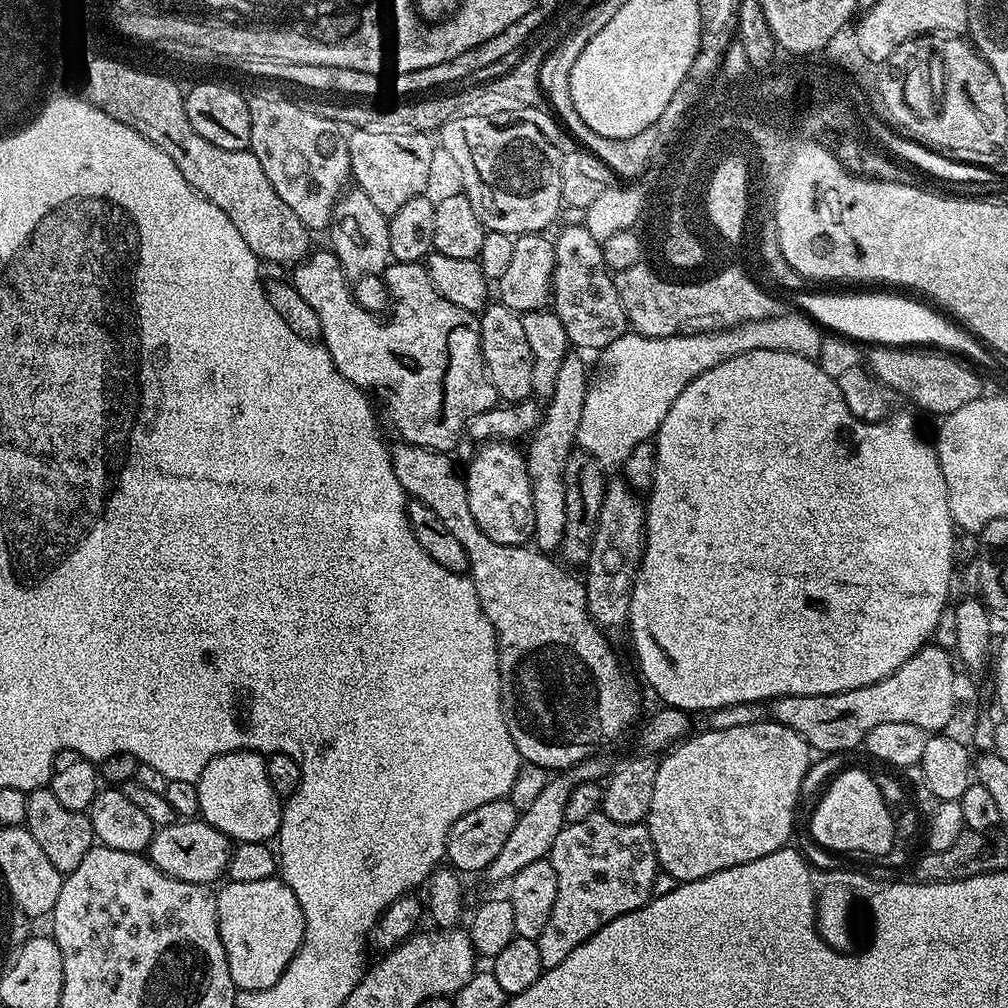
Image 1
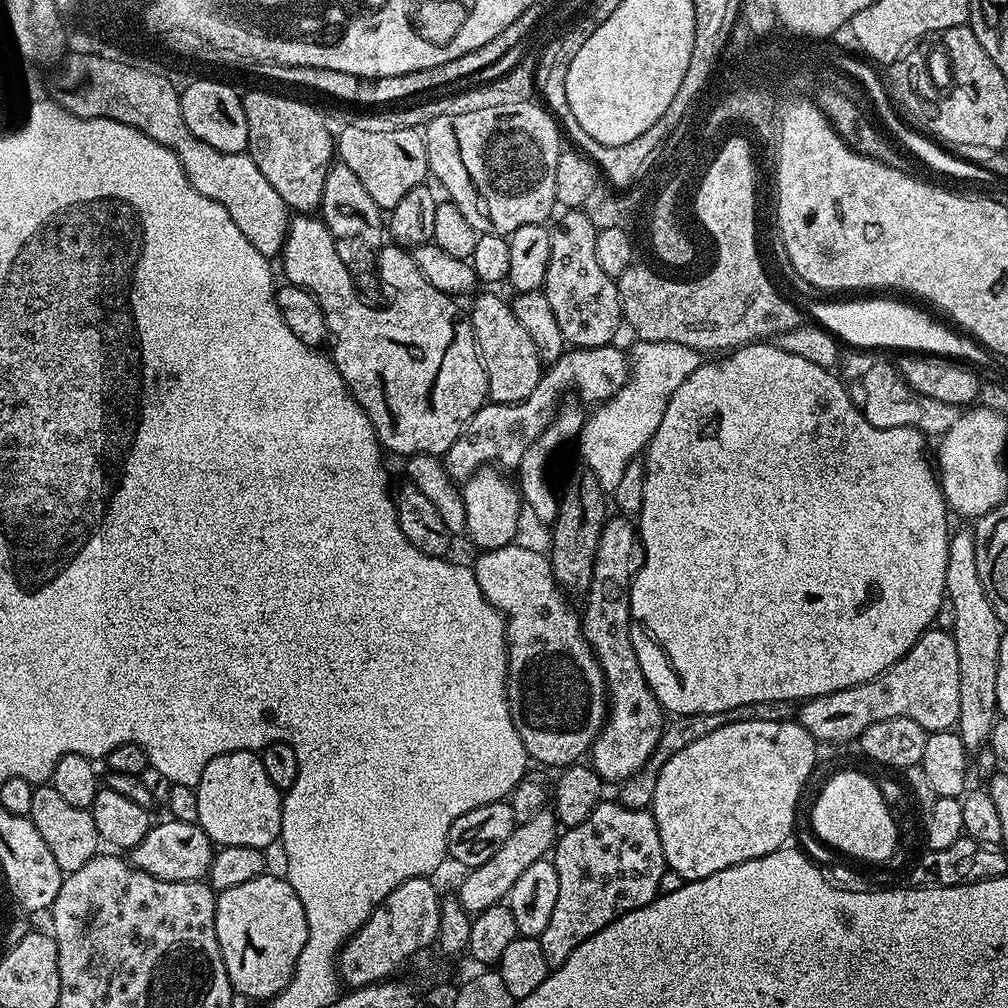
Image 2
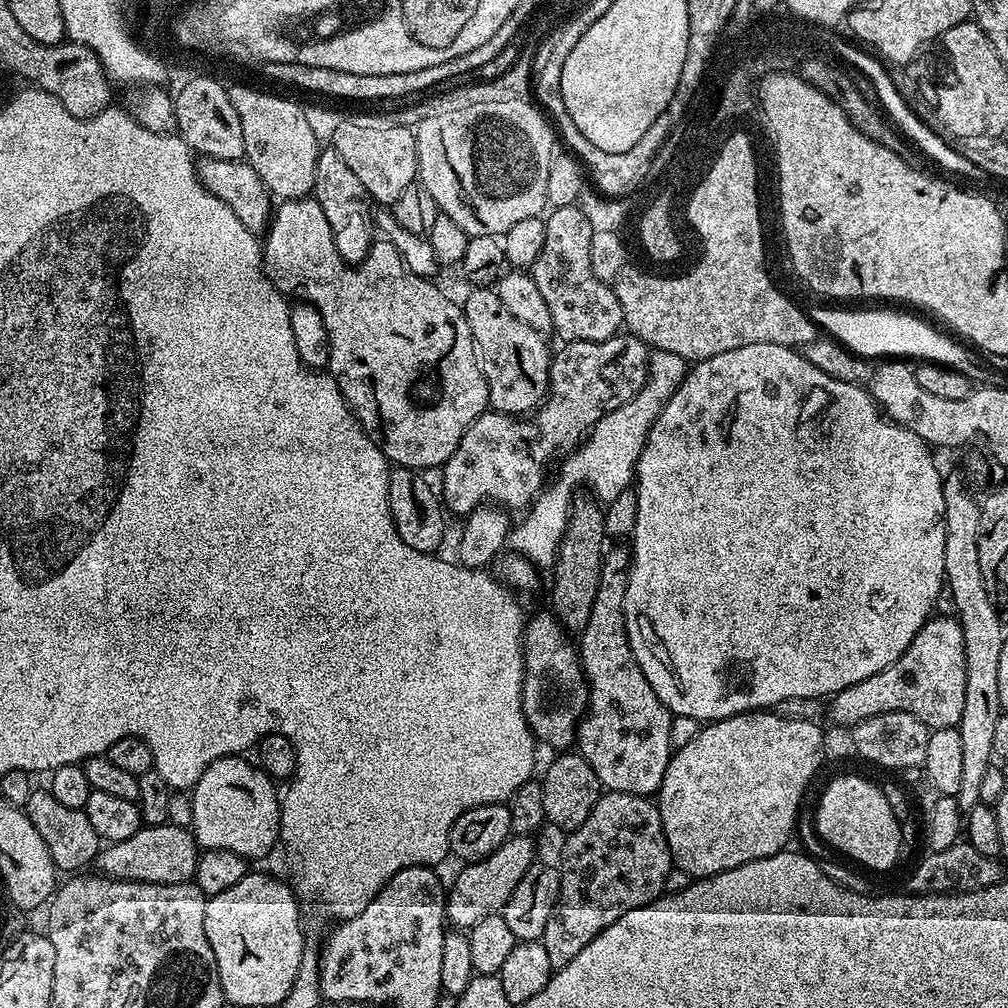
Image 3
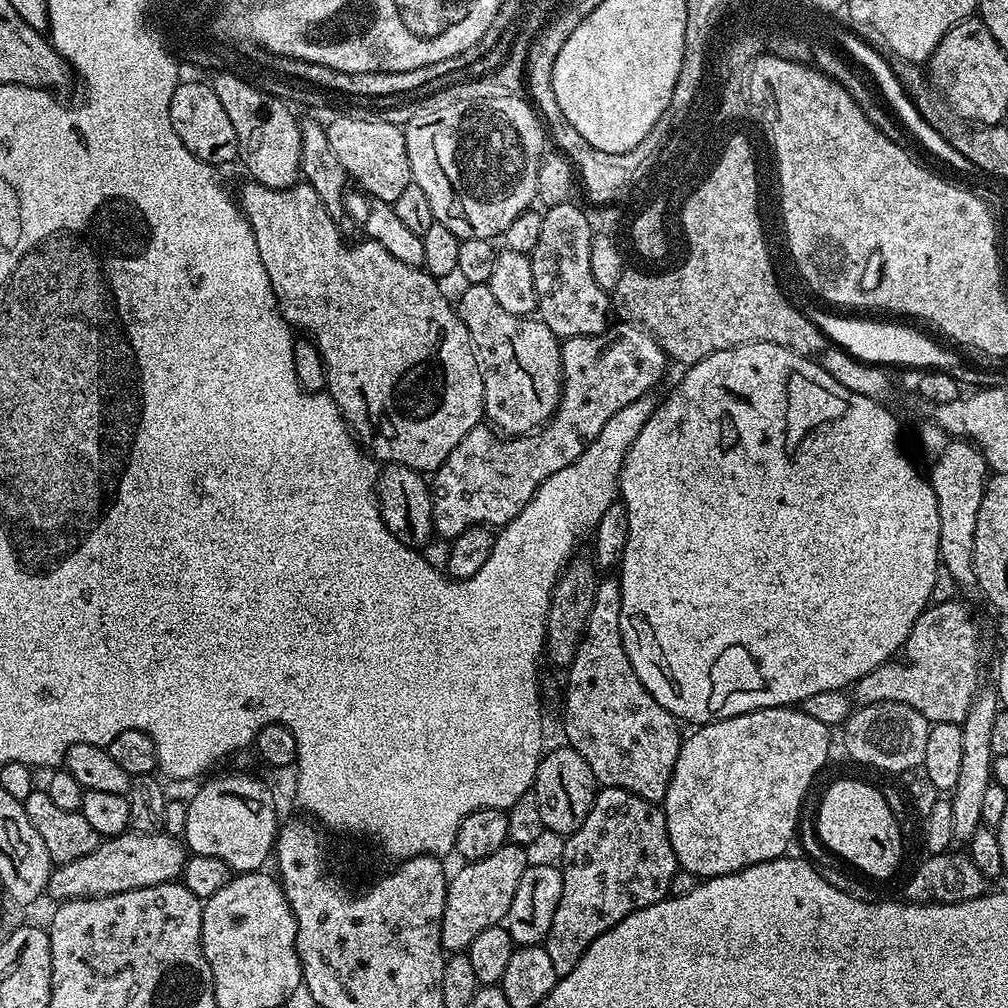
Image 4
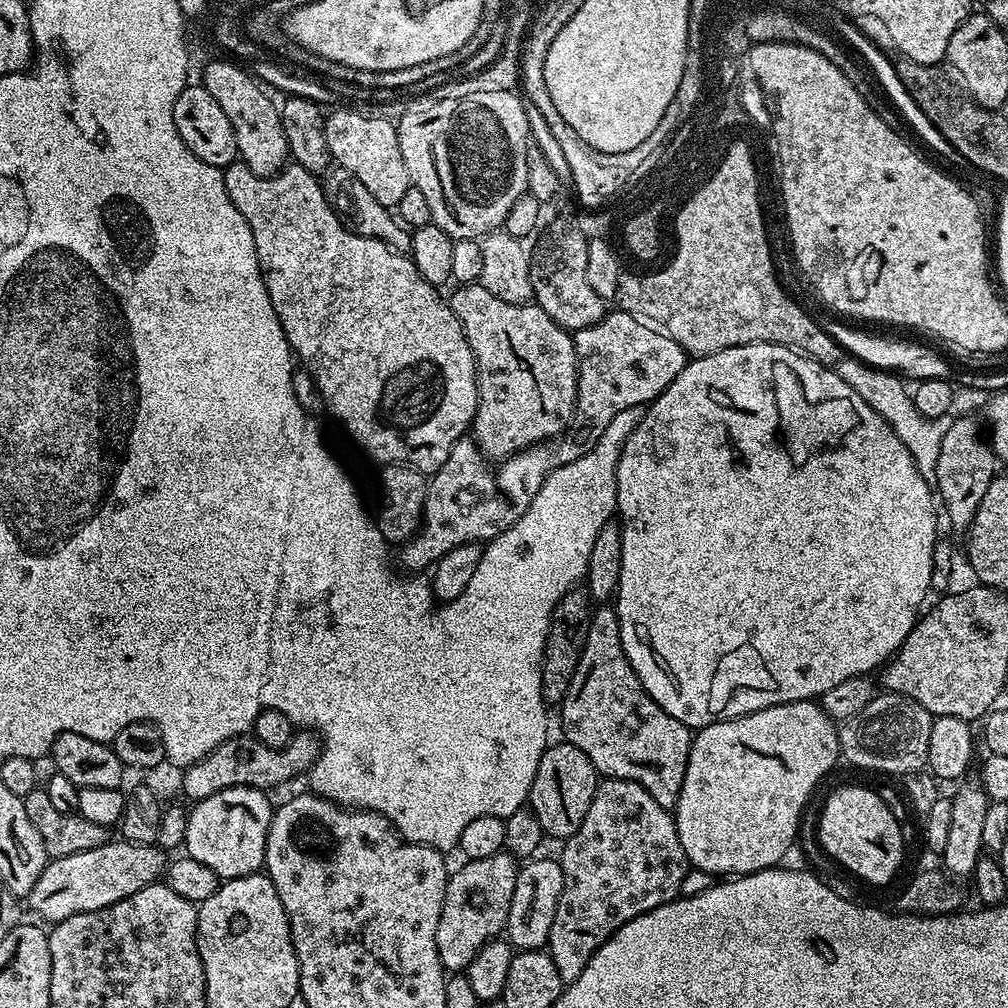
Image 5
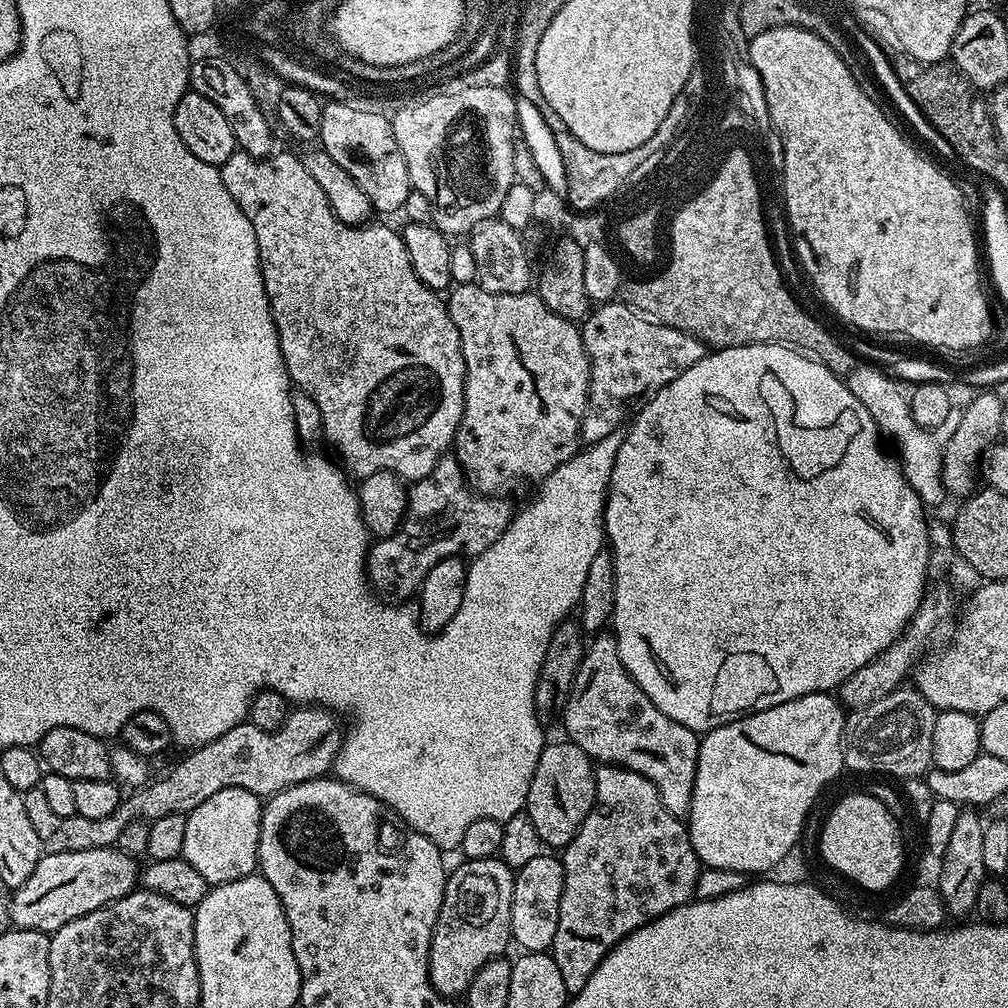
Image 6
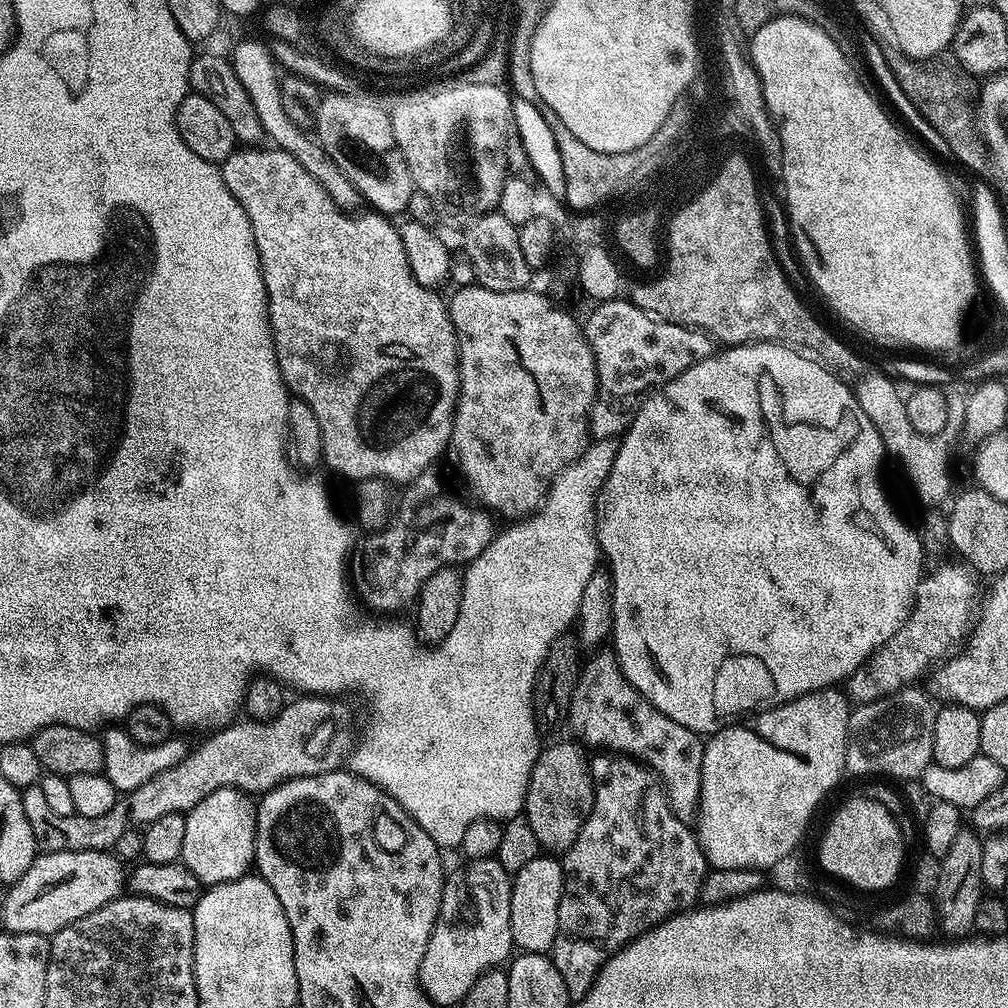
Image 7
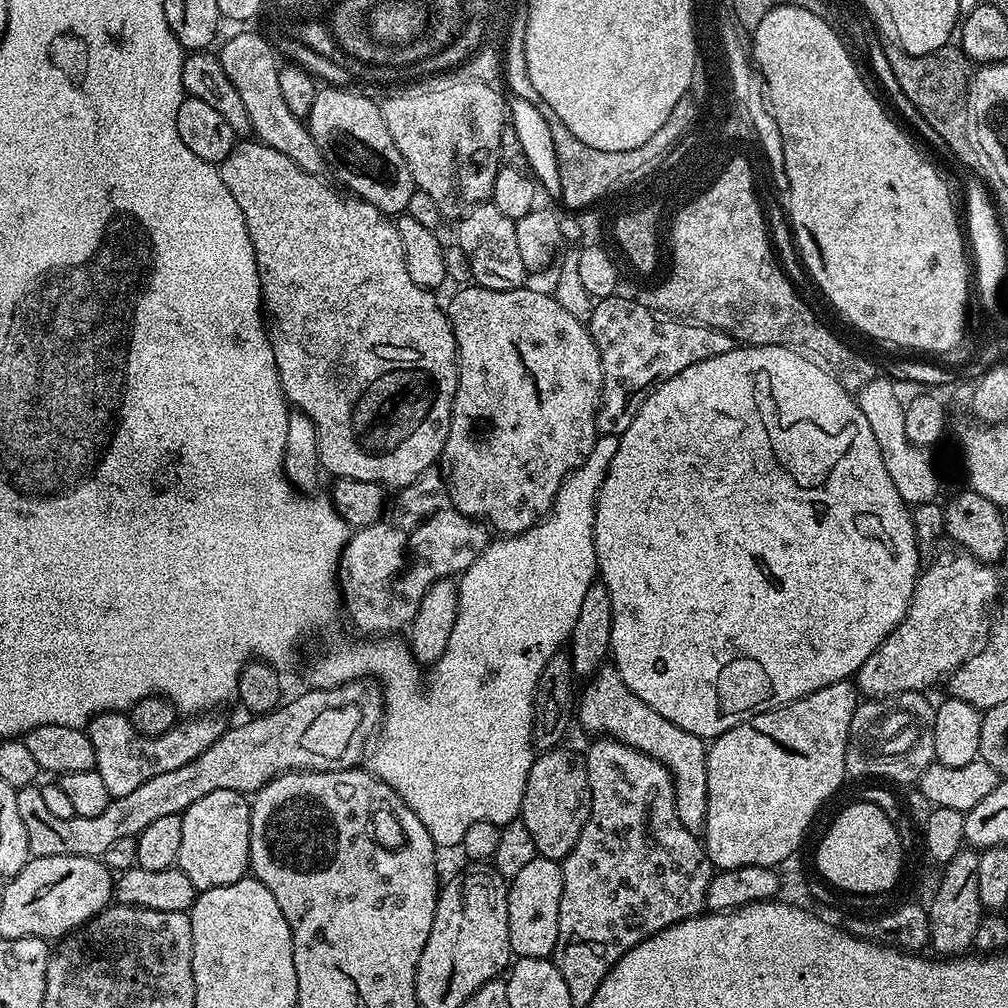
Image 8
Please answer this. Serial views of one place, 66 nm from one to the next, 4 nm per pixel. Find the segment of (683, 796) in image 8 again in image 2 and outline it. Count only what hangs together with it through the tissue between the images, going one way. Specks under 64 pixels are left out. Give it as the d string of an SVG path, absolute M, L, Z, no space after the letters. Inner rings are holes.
M619 514L608 518L598 539L597 557L594 558L594 578L583 597L585 600L584 608L582 607L584 637L602 666L604 685L608 688L608 719L605 720L603 728L590 749L590 766L605 782L611 782L611 780L623 782L632 775L638 774L654 754L654 748L662 738L666 723L666 713L660 707L658 698L650 690L642 674L642 666L638 666L638 654L634 654L632 641L632 619L630 618L632 579L638 574L643 561L644 543L640 540L637 525L631 519Z

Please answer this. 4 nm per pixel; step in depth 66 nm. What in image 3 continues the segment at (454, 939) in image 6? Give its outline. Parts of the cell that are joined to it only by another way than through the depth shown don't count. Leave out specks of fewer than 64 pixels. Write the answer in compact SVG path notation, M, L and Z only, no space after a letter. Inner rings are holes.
M513 834L485 860L473 860L461 867L464 869L457 874L452 888L450 884L446 892L446 920L453 929L471 930L482 922L482 918L503 913L518 882L522 882L522 874L526 874L526 870L537 859L534 841L532 836Z

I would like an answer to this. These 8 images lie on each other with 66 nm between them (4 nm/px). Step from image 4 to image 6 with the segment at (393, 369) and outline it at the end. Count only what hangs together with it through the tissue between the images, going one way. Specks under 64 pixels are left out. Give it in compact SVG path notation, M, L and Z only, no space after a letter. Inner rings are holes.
M237 150L233 156L226 158L224 164L219 165L219 169L226 190L230 190L230 198L234 198L242 214L250 218L250 226L254 226L254 238L258 238L264 289L272 307L272 317L278 330L278 342L288 378L299 391L314 398L314 403L322 414L323 439L332 443L333 450L340 455L339 463L353 477L356 475L356 478L363 478L375 472L392 472L405 482L427 480L441 456L453 447L464 409L464 359L460 335L450 318L448 305L421 282L418 274L414 274L414 266L410 266L410 254L406 254L404 237L397 229L395 232L384 224L376 224L377 222L369 222L363 226L343 224L334 214L326 194L322 194L322 186L318 186L318 182L314 182L310 175L310 170L306 170L303 159L299 155L278 152L257 158L249 152Z

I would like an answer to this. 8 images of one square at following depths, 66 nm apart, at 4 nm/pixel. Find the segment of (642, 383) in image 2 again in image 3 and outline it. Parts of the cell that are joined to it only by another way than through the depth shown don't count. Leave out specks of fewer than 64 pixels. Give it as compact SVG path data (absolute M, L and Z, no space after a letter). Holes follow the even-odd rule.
M669 352L651 353L648 361L648 380L618 410L610 410L606 418L602 418L584 437L582 443L571 454L563 457L564 465L556 476L552 485L549 483L532 501L527 509L524 521L513 527L510 540L514 545L520 544L519 555L525 556L537 569L548 570L556 563L556 551L559 550L560 539L563 538L567 527L568 512L572 505L574 493L583 486L597 501L607 502L618 498L622 490L626 490L633 483L636 475L636 463L646 446L646 438L666 402L676 393L678 386L688 374L689 361L683 360L678 354Z

